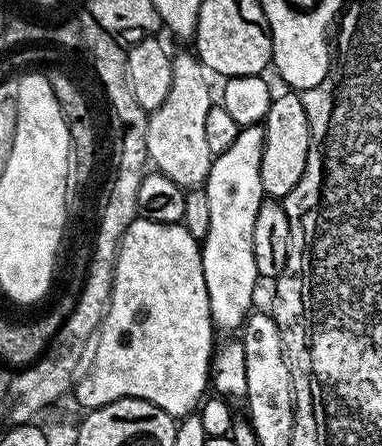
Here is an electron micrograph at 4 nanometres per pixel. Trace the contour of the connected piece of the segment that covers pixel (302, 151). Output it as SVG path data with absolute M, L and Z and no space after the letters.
M287 93L291 95L276 94L269 105L269 113L263 128L263 156L261 157L261 185L264 196L278 199L287 198L288 193L301 181L301 173L305 173L307 158L312 155L311 147L311 119L307 116L307 107L303 104L304 96L299 93Z

